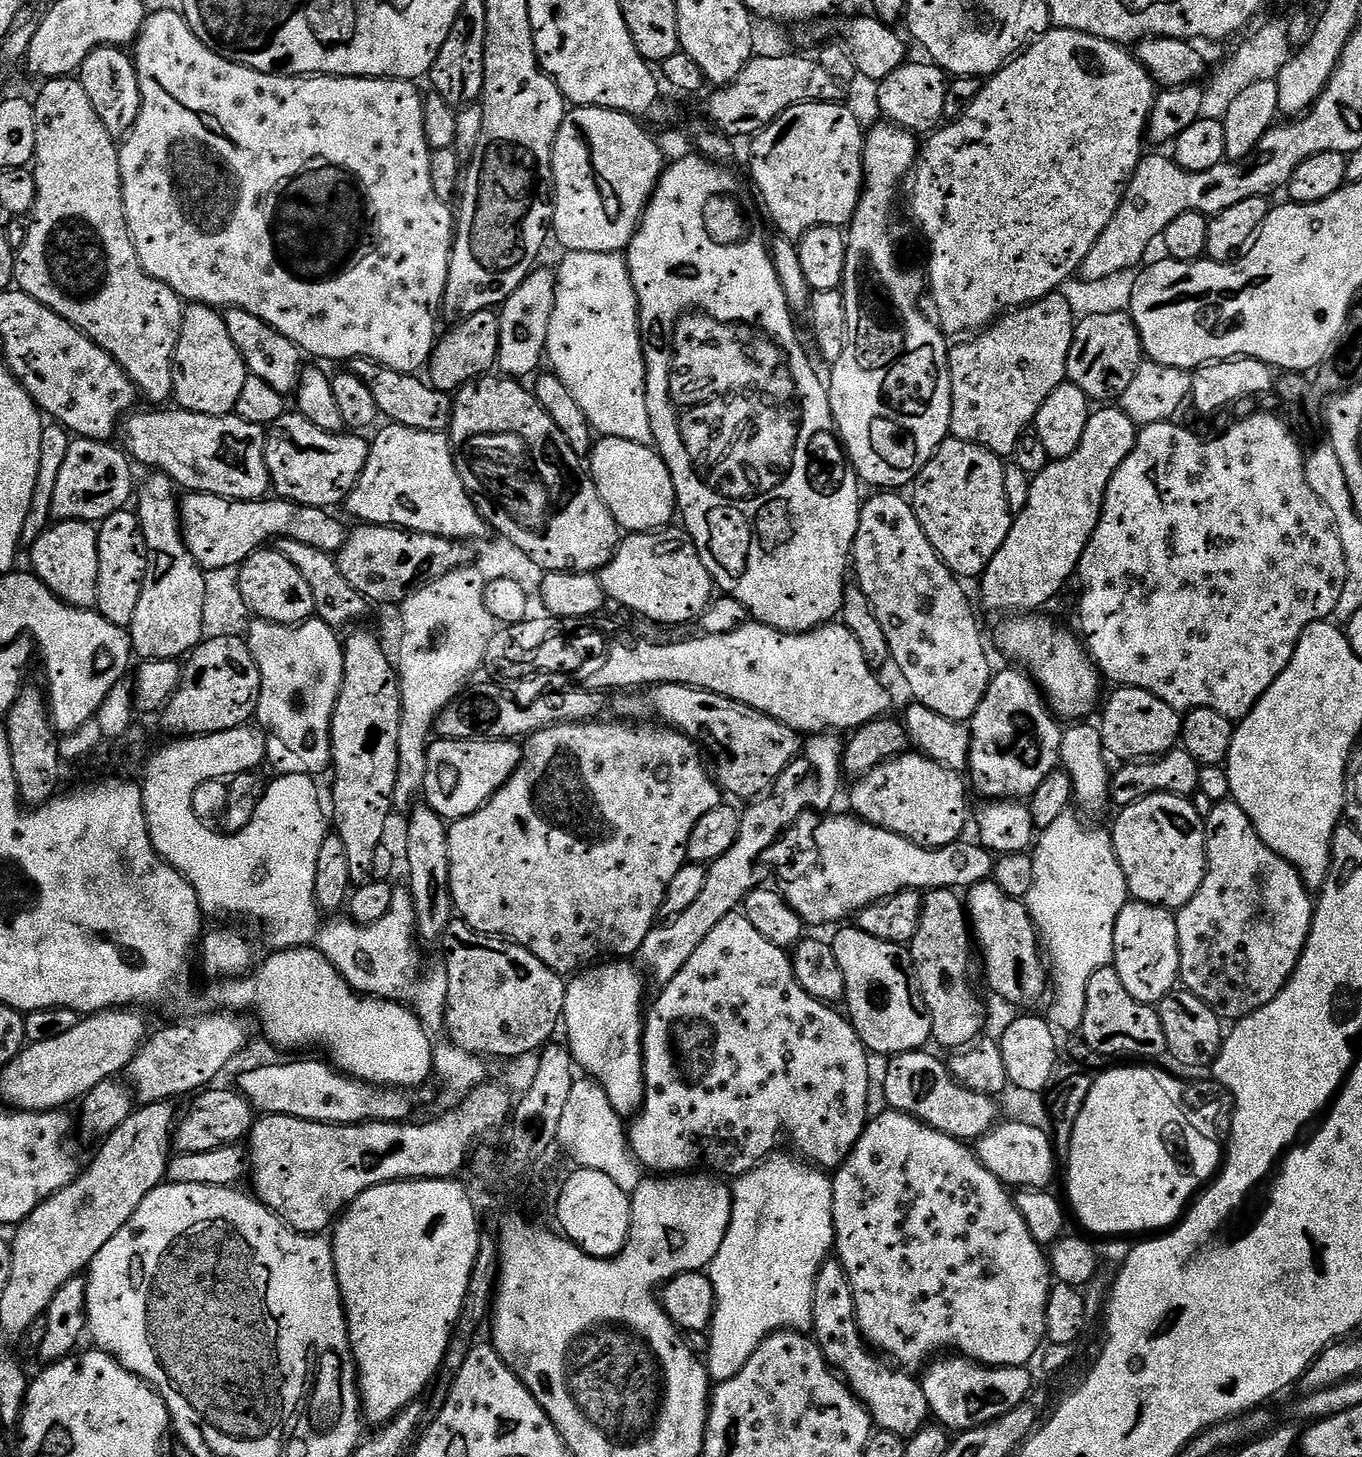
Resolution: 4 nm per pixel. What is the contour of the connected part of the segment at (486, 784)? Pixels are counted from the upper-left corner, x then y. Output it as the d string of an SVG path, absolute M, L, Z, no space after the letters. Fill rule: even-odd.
M433 739L428 745L423 799L448 822L474 814L514 775L521 755L521 745L514 740Z

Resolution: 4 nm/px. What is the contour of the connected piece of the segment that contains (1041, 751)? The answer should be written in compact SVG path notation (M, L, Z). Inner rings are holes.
M1016 666L1008 667L1012 668L1004 668L1001 672L999 669L993 675L992 681L988 683L984 700L970 721L972 741L968 755L967 775L970 777L971 787L973 789L976 787L984 795L983 799L988 802L993 800L1023 801L1032 796L1034 790L1038 790L1038 786L1042 786L1042 782L1046 782L1048 775L1057 771L1061 763L1060 744L1064 736L1061 721L1054 715L1044 699L1044 693L1037 688L1036 681L1028 675L1027 671Z

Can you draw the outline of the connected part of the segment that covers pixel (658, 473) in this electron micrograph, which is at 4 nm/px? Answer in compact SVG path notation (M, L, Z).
M609 436L597 439L593 443L590 453L590 471L592 481L596 483L596 489L602 502L606 502L610 514L625 533L659 532L673 523L678 512L674 482L666 462L655 447L647 448L641 444L626 442L622 438L610 438Z

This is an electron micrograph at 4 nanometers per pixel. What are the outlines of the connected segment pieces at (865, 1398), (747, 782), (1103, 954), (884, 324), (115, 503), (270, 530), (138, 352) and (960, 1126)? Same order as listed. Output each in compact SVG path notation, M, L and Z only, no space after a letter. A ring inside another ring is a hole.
M829 1258L818 1270L812 1299L814 1339L826 1362L842 1377L850 1391L864 1404L873 1425L879 1430L890 1430L905 1438L918 1434L929 1423L932 1411L926 1402L926 1390L911 1371L881 1358L870 1347L860 1332L854 1310L854 1294L839 1260Z
M658 684L649 687L647 691L632 690L627 694L617 696L620 696L616 700L616 712L620 715L617 717L628 722L644 722L651 718L661 725L675 728L676 731L681 732L689 740L699 745L710 757L710 760L710 755L712 755L712 760L716 763L716 772L714 768L716 783L727 795L729 792L730 795L744 800L743 802L752 802L763 797L775 785L776 779L794 763L802 752L801 737L793 728L779 724L777 720L758 710L701 688L691 688L681 684Z
M1070 810L1061 814L1053 824L1039 833L1031 853L1034 886L1030 886L1026 901L1043 951L1050 961L1050 988L1054 996L1056 992L1056 1001L1052 1009L1046 1012L1047 1019L1061 1033L1073 1034L1079 1033L1082 1018L1086 1014L1086 985L1090 977L1113 963L1114 926L1118 922L1118 914L1122 914L1122 906L1126 906L1130 899L1126 874L1122 874L1122 866L1116 857L1111 831L1087 828L1075 813Z
M880 122L877 128L868 128L864 137L864 191L860 193L860 201L856 207L856 213L852 215L851 224L846 228L846 270L844 271L844 283L842 291L846 302L846 322L848 323L848 337L842 350L842 358L838 358L831 365L832 381L827 381L826 387L830 398L830 410L836 423L836 432L844 451L848 454L849 465L857 477L865 485L873 484L876 490L904 490L915 481L916 475L924 469L926 462L940 448L943 440L949 439L950 410L952 409L952 379L948 369L948 353L950 344L947 344L945 333L938 327L935 319L927 320L920 309L920 299L926 296L926 272L923 267L911 268L900 261L900 236L896 233L896 216L892 213L892 203L896 200L896 187L905 183L906 177L915 169L918 159L918 140L911 132L904 128L897 128L894 124Z
M72 440L70 450L66 450L66 462L62 462L62 470L58 470L58 482L54 482L52 515L57 521L99 522L110 514L121 511L127 505L124 503L133 499L133 461L123 447L115 448L114 445L115 443L102 440Z
M188 492L185 497L180 500L180 528L190 554L205 570L235 568L261 551L267 540L279 542L287 538L335 554L349 534L349 529L327 508L291 504L279 498L227 500L209 492Z
M48 78L41 84L40 93L34 96L37 194L27 221L28 233L15 249L15 287L86 333L116 359L143 399L145 396L156 403L153 405L163 405L163 400L171 401L174 396L172 370L185 305L170 286L146 275L138 262L124 217L120 149L106 126L102 126L102 118L94 114L90 94L82 90L76 78Z
M917 1050L914 1052L903 1052L891 1057L887 1061L888 1069L884 1072L884 1096L888 1099L887 1107L894 1112L905 1112L924 1124L930 1125L934 1130L938 1130L947 1136L953 1136L955 1140L965 1142L975 1142L992 1131L998 1123L996 1117L997 1101L991 1096L983 1096L969 1088L963 1088L952 1076L947 1063L936 1056L931 1056L928 1050Z

